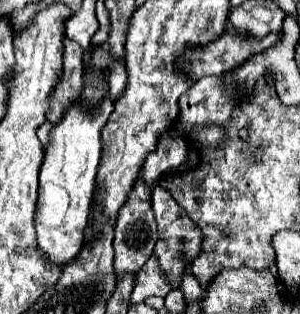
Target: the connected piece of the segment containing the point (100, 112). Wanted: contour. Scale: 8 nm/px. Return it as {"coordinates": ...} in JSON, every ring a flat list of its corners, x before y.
{"coordinates":[[104,99,100,107,94,109,94,115,90,115,78,101,66,111,62,123,52,127,50,145,46,145,44,163,40,167,40,189,34,223,38,233,38,247,58,267,70,263,84,245,84,231,90,223,92,197,102,151,100,131,106,125,112,109,114,105,110,99]]}

